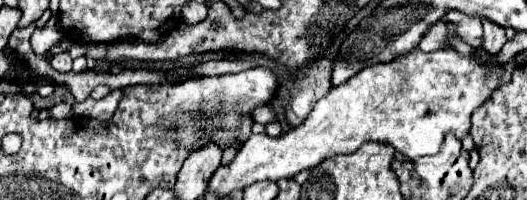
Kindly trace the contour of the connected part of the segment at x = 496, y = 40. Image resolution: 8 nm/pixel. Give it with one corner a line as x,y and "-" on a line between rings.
482,21
484,23
484,43
482,43
482,49
486,49
486,53
490,55
496,55
502,45
506,43
506,35
504,35
504,29
492,21

